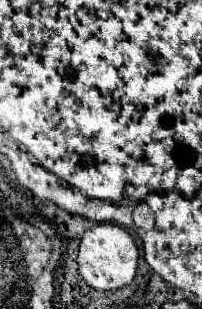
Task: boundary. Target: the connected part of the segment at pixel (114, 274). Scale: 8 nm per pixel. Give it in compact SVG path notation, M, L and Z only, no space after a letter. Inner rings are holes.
M99 224L89 228L79 244L79 254L77 254L77 270L79 276L95 290L113 290L127 286L137 272L137 256L139 250L121 226L117 224Z

